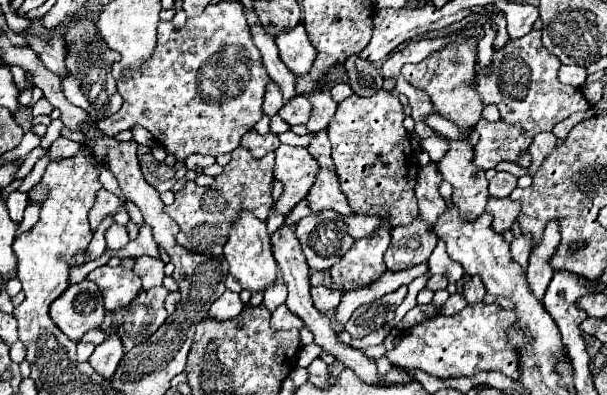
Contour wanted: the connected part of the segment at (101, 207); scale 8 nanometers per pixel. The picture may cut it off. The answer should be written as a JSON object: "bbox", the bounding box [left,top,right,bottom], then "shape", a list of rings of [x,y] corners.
{"bbox":[89,188,129,232],"shape":[[[103,188],[97,192],[97,204],[89,212],[91,230],[95,232],[97,226],[103,222],[103,218],[107,218],[107,216],[111,216],[117,224],[123,224],[123,226],[129,224],[129,212],[125,208],[125,202],[119,196],[115,196]]]}

